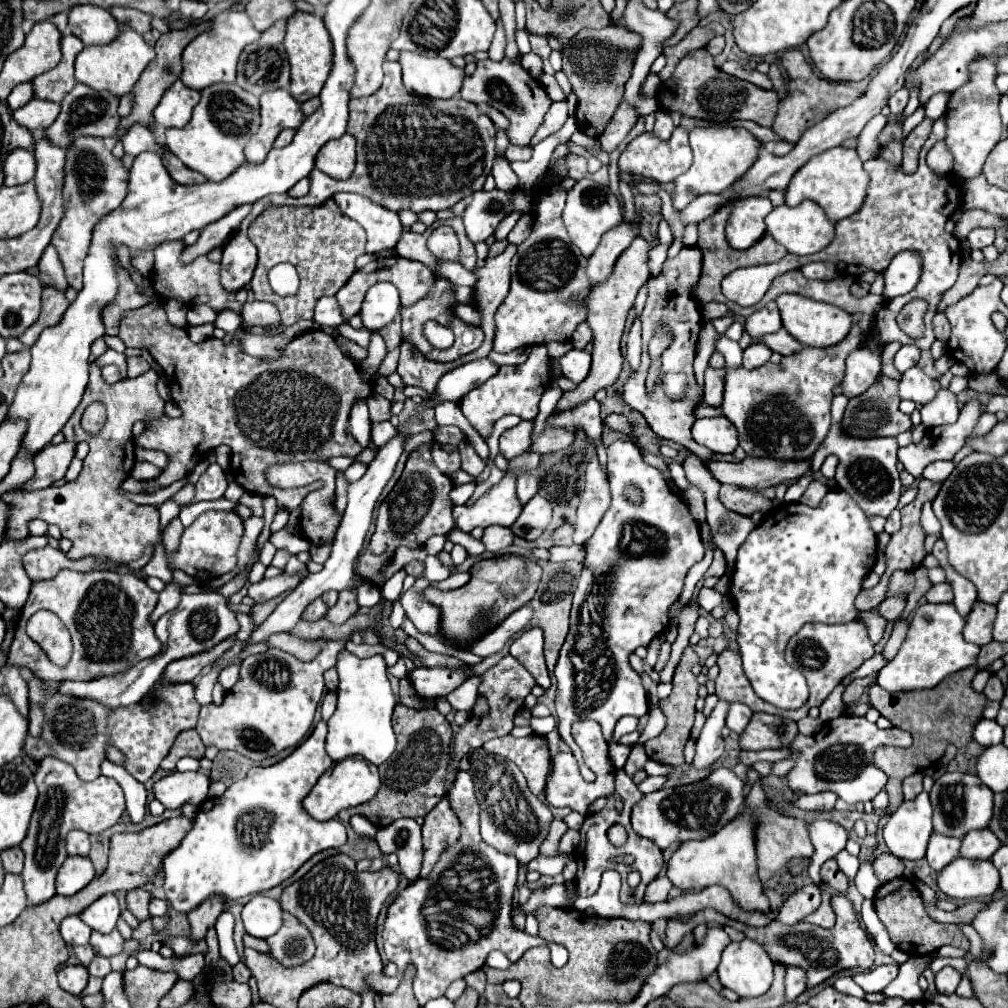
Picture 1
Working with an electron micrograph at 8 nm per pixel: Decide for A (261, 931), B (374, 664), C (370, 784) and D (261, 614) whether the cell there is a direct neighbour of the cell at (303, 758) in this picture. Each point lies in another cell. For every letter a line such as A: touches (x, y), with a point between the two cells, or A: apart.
A: touches (256, 893)
B: touches (324, 745)
C: touches (308, 795)
D: apart

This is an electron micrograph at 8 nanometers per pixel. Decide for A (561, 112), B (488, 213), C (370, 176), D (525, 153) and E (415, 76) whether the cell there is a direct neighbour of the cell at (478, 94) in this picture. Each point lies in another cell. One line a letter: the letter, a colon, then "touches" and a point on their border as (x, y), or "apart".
A: touches (542, 121)
B: apart
C: touches (468, 101)
D: touches (519, 145)
E: touches (461, 84)

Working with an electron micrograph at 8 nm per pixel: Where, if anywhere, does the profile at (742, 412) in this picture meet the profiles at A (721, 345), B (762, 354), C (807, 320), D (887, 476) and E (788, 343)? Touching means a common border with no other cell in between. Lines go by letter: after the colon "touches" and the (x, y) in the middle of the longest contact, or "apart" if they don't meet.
A: touches (733, 366)
B: touches (755, 367)
C: touches (831, 345)
D: touches (823, 440)
E: touches (793, 353)

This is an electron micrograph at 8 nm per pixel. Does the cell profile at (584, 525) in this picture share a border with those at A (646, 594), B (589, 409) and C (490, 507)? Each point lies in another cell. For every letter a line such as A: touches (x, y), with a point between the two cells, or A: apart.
A: touches (607, 508)
B: touches (599, 462)
C: apart

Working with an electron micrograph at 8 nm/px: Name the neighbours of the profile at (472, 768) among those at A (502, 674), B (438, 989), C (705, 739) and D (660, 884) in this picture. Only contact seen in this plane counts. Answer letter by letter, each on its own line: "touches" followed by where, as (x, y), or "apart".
A: touches (465, 754)
B: touches (479, 822)
C: apart
D: apart

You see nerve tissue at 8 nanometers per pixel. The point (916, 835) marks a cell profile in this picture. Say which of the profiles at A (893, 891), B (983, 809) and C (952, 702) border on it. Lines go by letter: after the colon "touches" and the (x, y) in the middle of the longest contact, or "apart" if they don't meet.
A: apart
B: touches (932, 812)
C: touches (897, 808)

